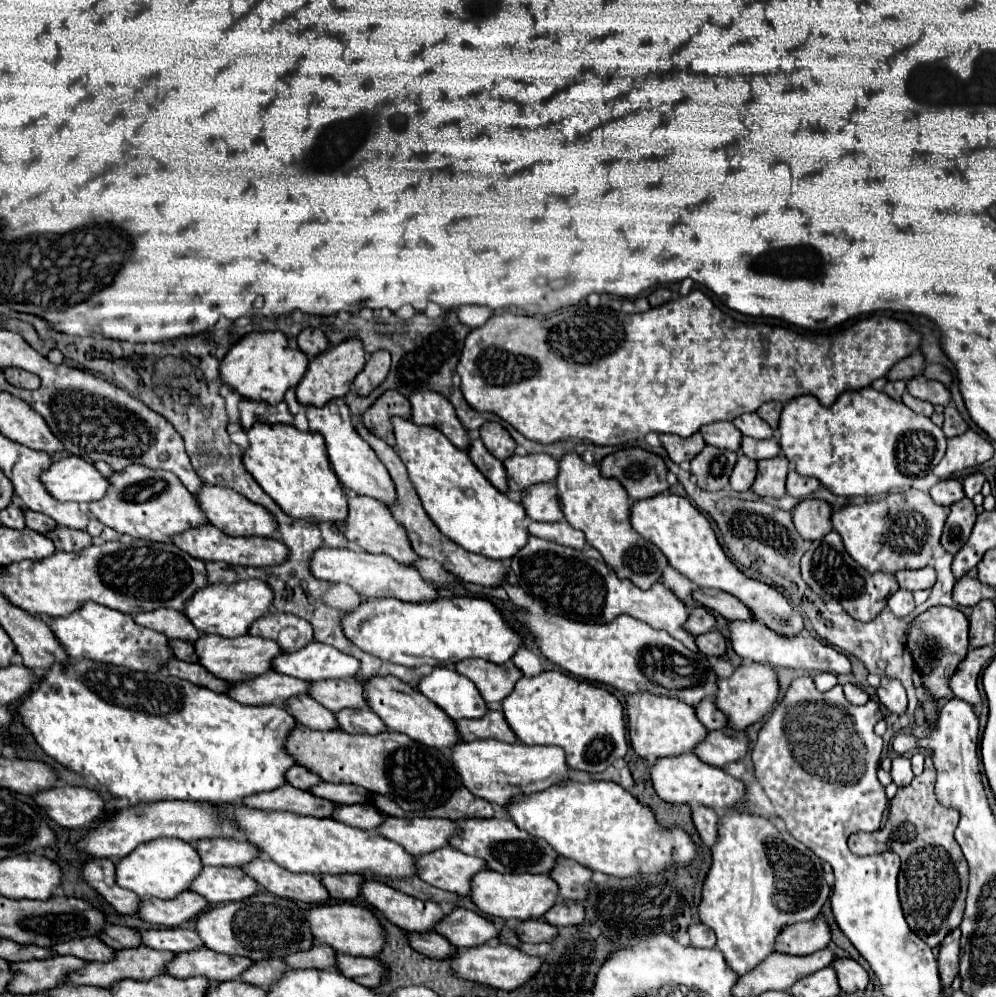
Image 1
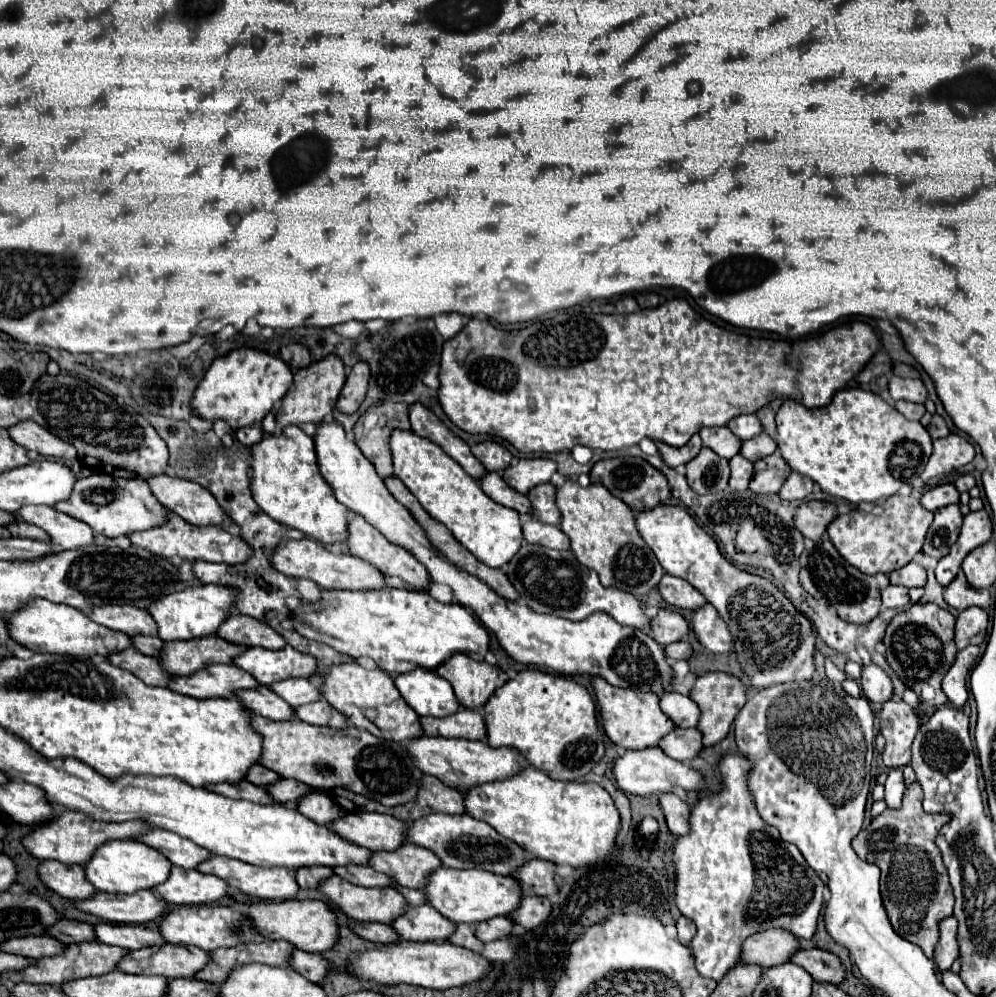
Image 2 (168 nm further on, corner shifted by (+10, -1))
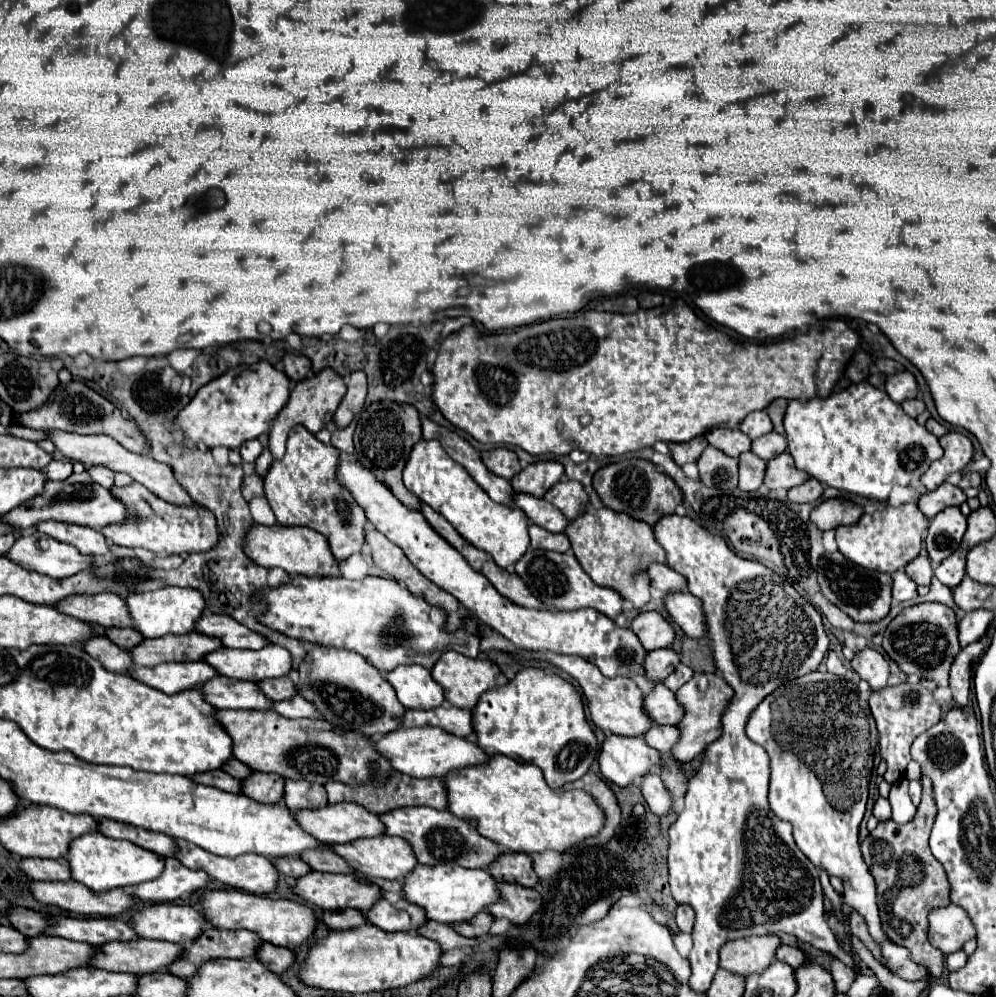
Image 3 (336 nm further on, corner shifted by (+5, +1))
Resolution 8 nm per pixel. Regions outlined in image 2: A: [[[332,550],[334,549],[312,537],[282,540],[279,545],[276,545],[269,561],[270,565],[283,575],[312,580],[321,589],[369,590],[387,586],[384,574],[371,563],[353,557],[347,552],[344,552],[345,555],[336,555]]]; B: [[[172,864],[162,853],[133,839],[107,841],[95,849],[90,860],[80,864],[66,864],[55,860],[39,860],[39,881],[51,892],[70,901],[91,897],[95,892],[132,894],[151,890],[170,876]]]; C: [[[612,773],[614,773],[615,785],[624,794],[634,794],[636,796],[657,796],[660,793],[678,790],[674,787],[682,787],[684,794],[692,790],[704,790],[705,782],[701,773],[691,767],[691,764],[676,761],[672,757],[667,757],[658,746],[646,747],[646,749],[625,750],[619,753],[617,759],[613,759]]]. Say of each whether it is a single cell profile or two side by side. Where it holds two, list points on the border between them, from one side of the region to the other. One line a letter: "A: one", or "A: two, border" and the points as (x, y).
A: one
B: two, border (83, 865), (85, 878), (97, 891)
C: one

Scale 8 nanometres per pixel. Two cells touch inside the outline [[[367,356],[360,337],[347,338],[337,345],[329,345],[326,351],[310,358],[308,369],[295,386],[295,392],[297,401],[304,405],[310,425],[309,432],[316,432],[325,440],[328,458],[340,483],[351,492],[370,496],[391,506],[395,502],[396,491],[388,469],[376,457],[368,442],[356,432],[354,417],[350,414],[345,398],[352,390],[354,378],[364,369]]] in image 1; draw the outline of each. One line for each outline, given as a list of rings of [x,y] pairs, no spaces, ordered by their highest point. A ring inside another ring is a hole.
[[[360,337],[347,338],[337,345],[329,345],[326,351],[310,358],[308,369],[295,386],[297,401],[302,405],[322,407],[330,400],[345,397],[352,390],[354,378],[364,369],[367,356]]]
[[[335,398],[322,407],[313,406],[313,404],[304,405],[304,410],[310,425],[309,432],[316,432],[322,435],[325,440],[328,458],[340,483],[351,492],[370,496],[383,502],[384,505],[394,504],[396,491],[388,469],[376,457],[368,442],[364,441],[356,432],[354,417],[350,414],[346,398]]]

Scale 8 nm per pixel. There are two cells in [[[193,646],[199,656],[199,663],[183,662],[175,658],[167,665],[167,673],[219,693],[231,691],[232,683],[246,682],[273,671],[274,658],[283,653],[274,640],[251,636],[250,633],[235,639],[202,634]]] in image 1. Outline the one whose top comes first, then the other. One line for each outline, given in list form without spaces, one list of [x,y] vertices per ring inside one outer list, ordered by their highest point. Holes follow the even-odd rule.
[[[250,633],[235,639],[202,634],[193,646],[199,656],[199,663],[214,676],[230,683],[246,682],[273,671],[274,658],[283,653],[274,640],[251,636]]]
[[[175,658],[167,665],[166,671],[169,675],[210,688],[213,692],[228,693],[232,688],[230,681],[214,676],[200,663],[183,662]]]

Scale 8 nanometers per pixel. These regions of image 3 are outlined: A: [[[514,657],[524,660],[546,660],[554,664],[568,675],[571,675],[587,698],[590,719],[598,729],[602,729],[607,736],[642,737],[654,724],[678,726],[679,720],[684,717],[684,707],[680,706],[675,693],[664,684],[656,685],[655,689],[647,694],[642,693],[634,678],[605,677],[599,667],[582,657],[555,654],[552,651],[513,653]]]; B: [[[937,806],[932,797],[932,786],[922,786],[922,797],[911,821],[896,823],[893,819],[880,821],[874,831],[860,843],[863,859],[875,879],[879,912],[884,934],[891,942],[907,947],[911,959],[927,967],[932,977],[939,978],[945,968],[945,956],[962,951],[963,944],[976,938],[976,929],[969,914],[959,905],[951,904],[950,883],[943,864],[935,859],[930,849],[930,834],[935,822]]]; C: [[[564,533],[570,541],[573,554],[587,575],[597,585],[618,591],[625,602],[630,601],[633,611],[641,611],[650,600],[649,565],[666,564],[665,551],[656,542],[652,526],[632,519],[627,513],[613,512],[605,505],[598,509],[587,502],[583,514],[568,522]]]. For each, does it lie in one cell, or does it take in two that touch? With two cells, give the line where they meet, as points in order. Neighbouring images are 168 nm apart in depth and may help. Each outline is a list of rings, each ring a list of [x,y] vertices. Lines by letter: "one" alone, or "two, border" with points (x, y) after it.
A: two, border (644, 694), (643, 709), (653, 724)
B: two, border (950, 904), (934, 908), (927, 916), (927, 938), (944, 956)
C: one

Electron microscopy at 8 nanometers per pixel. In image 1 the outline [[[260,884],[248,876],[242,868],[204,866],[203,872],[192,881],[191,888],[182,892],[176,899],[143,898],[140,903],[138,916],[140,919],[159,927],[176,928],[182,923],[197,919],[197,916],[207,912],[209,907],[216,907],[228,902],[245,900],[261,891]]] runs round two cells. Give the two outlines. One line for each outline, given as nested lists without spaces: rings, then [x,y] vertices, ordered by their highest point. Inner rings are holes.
[[[204,866],[203,872],[192,881],[191,888],[200,896],[204,896],[204,899],[208,900],[211,907],[216,905],[222,905],[228,902],[245,900],[249,896],[253,896],[257,892],[261,891],[260,884],[253,880],[251,876],[248,876],[247,872],[244,872],[242,868],[237,867],[212,867]]]
[[[188,889],[176,896],[176,899],[143,898],[138,916],[159,927],[176,928],[184,922],[197,919],[197,916],[207,912],[209,907],[211,905],[204,896]]]

